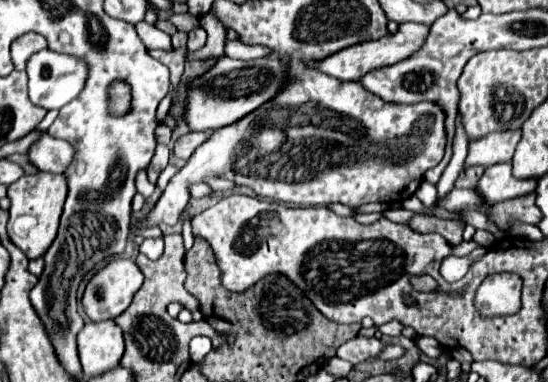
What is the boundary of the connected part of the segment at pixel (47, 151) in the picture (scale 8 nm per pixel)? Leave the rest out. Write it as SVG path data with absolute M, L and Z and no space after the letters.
M47 132L29 148L29 160L43 172L65 172L75 160L75 148L65 142L51 138Z

